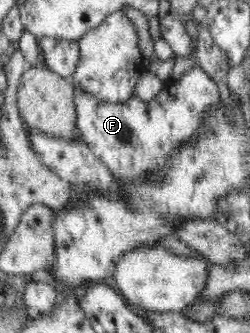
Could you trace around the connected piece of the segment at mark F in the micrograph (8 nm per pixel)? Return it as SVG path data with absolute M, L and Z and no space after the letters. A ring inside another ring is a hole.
M198 64L180 79L164 82L158 96L148 102L134 95L126 102L113 103L100 100L82 91L80 87L73 88L72 91L77 110L77 127L82 141L110 169L116 179L134 179L134 181L161 179L167 169L169 156L182 145L193 141L203 131L201 128L207 114L220 103L217 84Z

